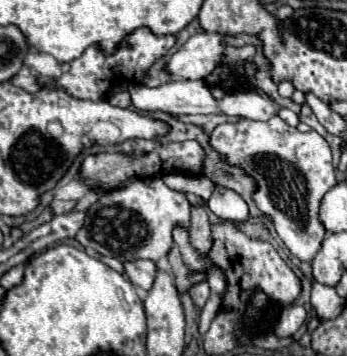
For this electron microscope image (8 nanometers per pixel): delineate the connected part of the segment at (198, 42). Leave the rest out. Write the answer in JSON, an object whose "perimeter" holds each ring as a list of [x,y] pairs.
{"perimeter":[[[199,33],[171,55],[171,59],[165,63],[165,71],[173,79],[203,79],[221,61],[221,55],[223,35]]]}

